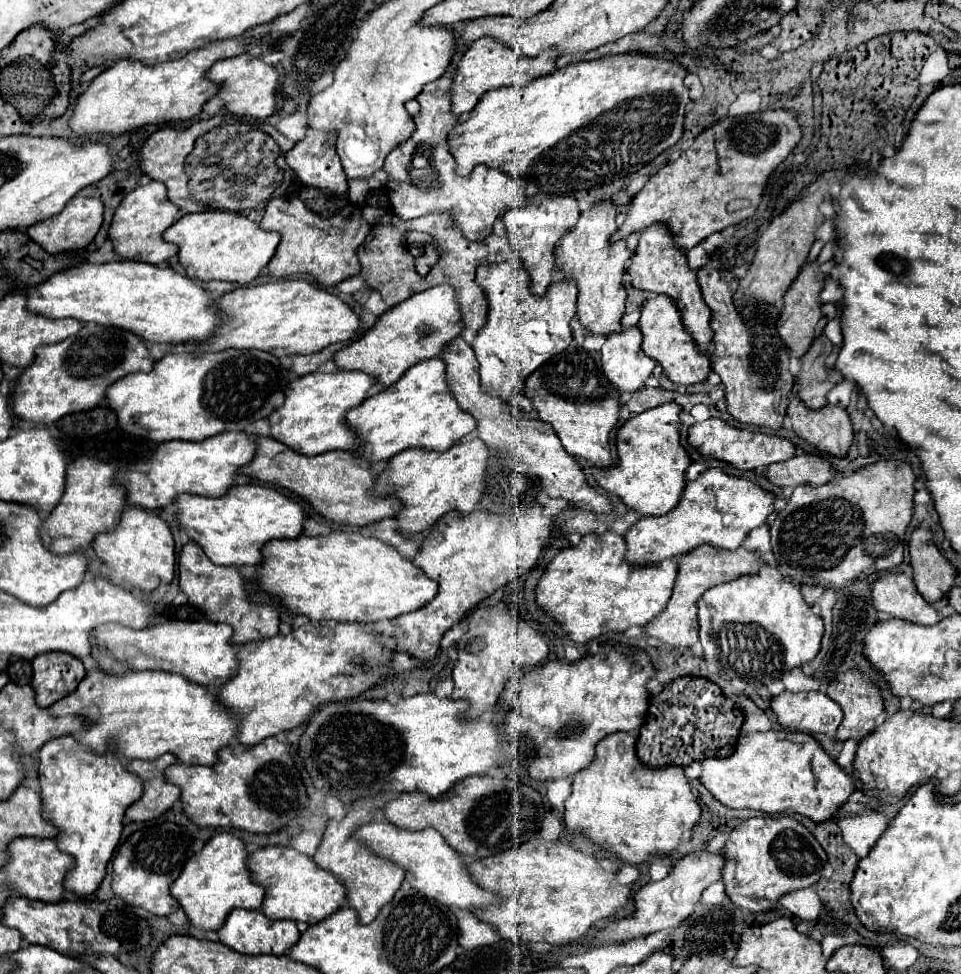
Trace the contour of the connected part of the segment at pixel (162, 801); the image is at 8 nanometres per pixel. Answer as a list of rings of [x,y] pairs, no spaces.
[[[167,753],[153,761],[133,759],[129,763],[129,769],[143,779],[143,787],[145,787],[141,801],[133,803],[125,813],[131,821],[157,819],[165,811],[169,811],[175,801],[179,801],[181,789],[165,779],[165,769],[175,761],[177,757],[173,753]]]

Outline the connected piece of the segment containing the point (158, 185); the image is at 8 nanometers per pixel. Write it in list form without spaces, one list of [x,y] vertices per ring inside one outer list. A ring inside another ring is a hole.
[[[149,181],[133,189],[113,215],[109,237],[113,239],[115,253],[123,259],[135,259],[159,265],[177,253],[177,245],[163,241],[163,231],[169,229],[181,217],[181,209],[165,197],[165,185],[161,181]]]

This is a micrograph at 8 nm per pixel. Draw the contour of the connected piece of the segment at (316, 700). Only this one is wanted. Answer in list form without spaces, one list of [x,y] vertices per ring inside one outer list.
[[[309,623],[293,629],[287,635],[275,635],[259,641],[245,643],[239,653],[239,671],[233,679],[225,683],[219,693],[219,699],[229,709],[243,715],[241,729],[237,733],[239,743],[243,745],[257,745],[267,737],[273,737],[281,731],[289,731],[301,723],[307,723],[317,709],[333,701],[349,701],[359,697],[361,693],[377,687],[379,683],[391,679],[395,675],[393,667],[389,665],[393,659],[393,651],[389,651],[381,641],[379,633],[367,629],[365,623]]]

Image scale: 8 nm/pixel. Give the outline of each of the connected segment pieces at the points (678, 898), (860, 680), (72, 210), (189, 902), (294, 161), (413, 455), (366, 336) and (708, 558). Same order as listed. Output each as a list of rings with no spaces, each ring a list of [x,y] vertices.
[[[699,849],[695,853],[689,853],[685,857],[681,857],[671,873],[655,883],[647,883],[645,887],[641,887],[635,893],[635,907],[637,913],[633,913],[631,917],[619,919],[615,923],[609,923],[603,931],[597,933],[597,937],[591,943],[597,941],[629,941],[635,937],[647,937],[655,931],[661,929],[669,929],[677,923],[681,923],[685,917],[689,917],[695,909],[695,903],[699,901],[701,893],[715,881],[721,879],[721,869],[725,867],[725,857],[721,851],[717,853],[709,853],[707,849]]]
[[[857,667],[855,669],[849,669],[841,675],[837,675],[829,687],[827,687],[827,695],[837,701],[845,713],[839,729],[837,729],[837,739],[839,741],[847,741],[851,737],[859,737],[859,735],[867,735],[875,729],[875,721],[877,717],[885,711],[885,705],[883,705],[883,697],[881,697],[881,687],[879,683],[867,679]]]
[[[77,195],[65,205],[65,209],[61,213],[31,225],[27,229],[27,235],[49,253],[63,253],[63,251],[85,249],[93,241],[93,237],[97,235],[101,223],[103,223],[103,203],[97,197]]]
[[[223,831],[211,837],[207,845],[185,863],[185,869],[171,885],[171,893],[187,913],[191,925],[205,931],[217,931],[231,909],[261,907],[265,897],[265,887],[251,881],[247,859],[249,855],[245,851],[245,843],[239,837],[231,835],[229,831]]]
[[[309,127],[305,139],[295,143],[285,159],[305,185],[347,193],[347,175],[335,151],[335,137],[337,133],[333,131],[317,131]]]
[[[479,439],[455,443],[445,451],[433,449],[405,449],[391,457],[387,469],[379,475],[375,491],[379,495],[395,495],[403,501],[405,509],[395,517],[399,529],[405,537],[411,537],[429,525],[433,525],[447,511],[459,509],[461,513],[471,513],[485,489],[485,479],[489,471],[489,459],[493,453]]]
[[[437,285],[385,311],[375,327],[371,327],[357,341],[335,353],[333,361],[341,369],[365,371],[373,375],[379,385],[389,387],[415,363],[441,355],[445,347],[461,335],[461,331],[463,321],[455,289],[451,285]]]
[[[701,545],[701,549],[693,549],[693,553],[683,555],[679,559],[679,575],[677,575],[677,581],[673,587],[673,595],[671,595],[665,611],[661,615],[657,615],[657,619],[653,619],[651,623],[645,625],[647,635],[663,641],[665,645],[669,645],[673,649],[693,647],[699,639],[697,601],[701,599],[701,595],[719,583],[727,583],[727,581],[733,581],[741,575],[755,573],[763,565],[765,565],[763,557],[755,551],[745,549],[745,547],[739,547],[735,551],[725,553],[725,549],[709,549],[709,545]]]

